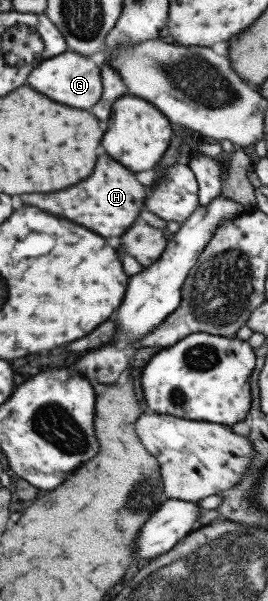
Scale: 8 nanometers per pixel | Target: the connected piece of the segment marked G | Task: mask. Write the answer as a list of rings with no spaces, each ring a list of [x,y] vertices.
[[[67,50],[55,55],[32,68],[28,77],[24,79],[28,87],[36,89],[38,93],[54,99],[56,103],[76,107],[76,109],[88,109],[92,107],[101,96],[101,77],[98,67],[89,59],[89,56]]]

